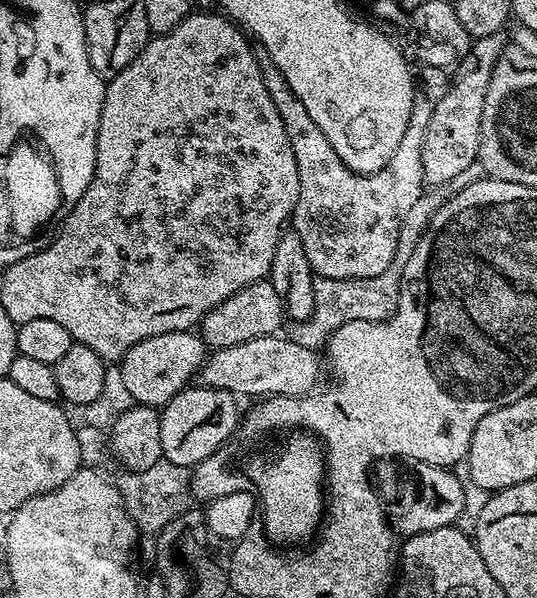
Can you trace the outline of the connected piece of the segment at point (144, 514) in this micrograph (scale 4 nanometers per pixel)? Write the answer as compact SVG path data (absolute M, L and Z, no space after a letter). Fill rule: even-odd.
M161 459L154 466L148 467L146 471L130 474L129 472L120 472L118 479L116 478L115 487L123 497L124 506L127 513L132 518L138 534L138 557L148 563L155 564L157 557L158 536L162 533L162 527L166 527L166 523L170 523L179 513L184 512L186 502L183 501L184 493L186 497L186 486L190 481L190 473L183 465L175 465L169 461Z

